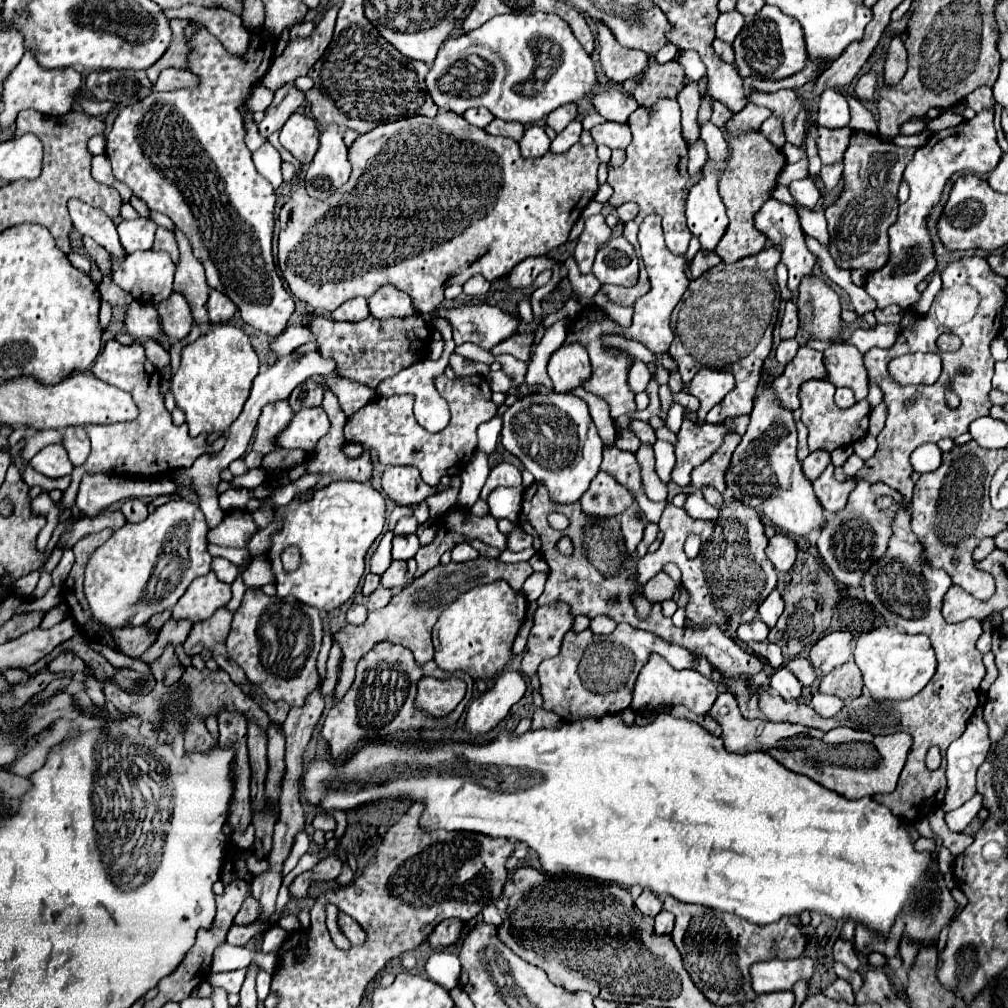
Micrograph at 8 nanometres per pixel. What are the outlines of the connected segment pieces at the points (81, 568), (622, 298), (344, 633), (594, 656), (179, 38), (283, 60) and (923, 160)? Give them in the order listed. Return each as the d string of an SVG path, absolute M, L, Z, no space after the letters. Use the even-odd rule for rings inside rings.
M103 529L101 533L93 533L93 535L87 535L83 537L75 547L75 565L71 569L71 575L75 579L75 585L73 585L73 591L77 595L77 601L81 603L81 607L85 609L87 617L89 617L89 609L87 609L87 601L85 601L85 595L83 595L83 573L85 573L85 567L87 567L87 561L89 557L93 555L93 551L103 545L109 537L113 535L113 529Z
M641 267L641 273L639 273L639 281L637 285L633 287L607 287L603 285L601 291L609 297L609 301L621 305L621 307L633 307L635 301L647 293L647 273L645 273L645 267Z
M477 557L475 561L465 561L465 563L449 563L449 565L437 565L433 569L429 569L425 575L413 579L409 585L405 585L399 593L395 593L391 597L391 601L379 609L379 611L371 611L367 617L367 607L365 605L351 605L347 611L347 627L343 627L341 631L333 633L333 643L339 643L341 653L343 653L343 667L341 667L341 675L337 681L337 687L333 691L333 705L337 705L345 693L349 691L353 679L355 679L355 667L357 661L375 645L381 641L389 641L389 643L399 643L403 647L407 647L413 655L415 661L419 665L425 665L427 661L433 659L435 649L433 649L433 641L431 641L431 631L433 625L437 623L439 615L459 597L463 595L467 589L479 585L479 583L491 583L495 579L505 579L515 591L521 589L521 585L525 583L525 579L533 573L533 569L529 567L529 563L501 563L499 559L487 559L487 557Z
M619 623L611 635L595 635L591 633L591 629L585 629L583 633L569 631L563 637L559 655L543 661L537 671L541 681L541 695L545 701L543 707L557 713L563 721L569 723L589 717L601 719L605 715L617 715L625 711L631 703L631 693L639 669L647 663L649 653L659 653L675 669L697 669L711 681L721 683L719 675L705 659L693 663L693 657L687 649L671 645L649 631L635 629L629 623Z
M171 19L171 29L173 29L173 41L169 45L169 49L163 53L163 57L159 61L155 61L149 69L147 69L147 77L151 83L157 81L159 73L165 67L177 67L177 69L189 69L189 53L191 53L191 45L189 39L185 35L185 27L187 27L187 19Z
M331 7L319 21L309 39L297 39L285 49L283 55L273 57L261 83L269 91L277 91L281 85L293 83L297 77L307 75L307 71L315 65L315 61L325 53L327 45L331 43L335 17L337 17L337 7Z
M981 111L971 121L963 121L957 127L933 133L931 139L917 149L913 161L903 173L903 179L911 189L909 199L905 205L899 205L897 221L889 227L889 261L881 269L867 273L863 285L863 289L877 301L879 309L897 305L903 311L911 311L917 305L917 301L921 299L917 285L937 269L937 255L931 233L927 229L927 217L941 201L945 183L957 171L975 171L977 175L991 173L999 163L1001 153L1003 151L997 145L991 111Z

